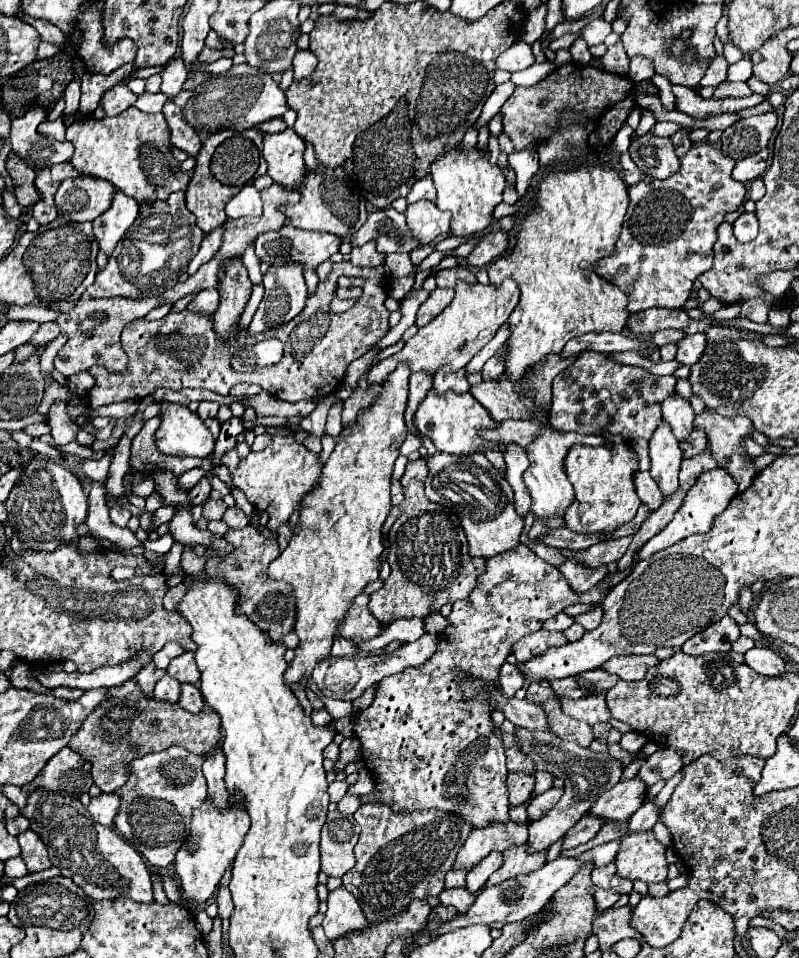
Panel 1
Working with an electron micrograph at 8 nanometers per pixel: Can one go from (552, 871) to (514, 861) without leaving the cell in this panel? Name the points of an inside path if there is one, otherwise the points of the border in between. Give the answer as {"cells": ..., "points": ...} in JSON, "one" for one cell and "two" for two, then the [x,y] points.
{"cells":"two","points":[[476,897],[483,890],[491,886],[499,885],[501,882],[506,882],[511,878],[539,870],[540,867],[546,864],[546,861]]}

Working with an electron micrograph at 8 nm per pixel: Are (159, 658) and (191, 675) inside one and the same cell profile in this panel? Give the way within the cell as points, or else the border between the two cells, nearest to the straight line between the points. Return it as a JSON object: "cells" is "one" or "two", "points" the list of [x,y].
{"cells":"two","points":[[166,670],[169,667],[169,664],[171,663],[171,660],[173,660],[173,658],[180,656],[181,654],[183,654],[183,652],[186,651]]}

